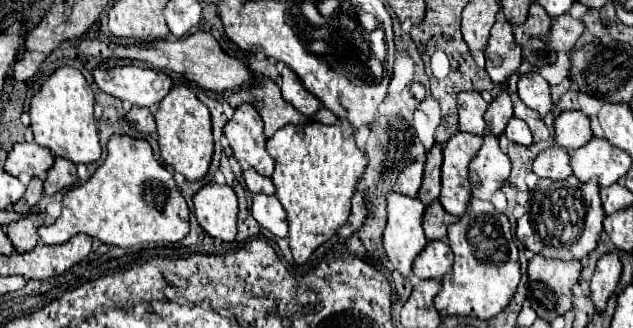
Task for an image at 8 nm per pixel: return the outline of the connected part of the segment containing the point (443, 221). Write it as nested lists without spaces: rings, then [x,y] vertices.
[[[433,202],[433,206],[427,206],[425,210],[425,234],[429,240],[445,240],[449,220],[453,220],[451,214],[445,212],[445,208],[439,202]]]

